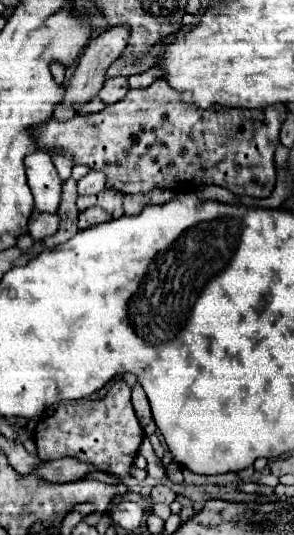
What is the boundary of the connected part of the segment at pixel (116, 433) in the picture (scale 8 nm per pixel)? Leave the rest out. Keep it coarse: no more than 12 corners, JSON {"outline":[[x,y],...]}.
{"outline":[[130,386],[60,404],[34,428],[40,460],[70,456],[118,480],[144,430]]}

